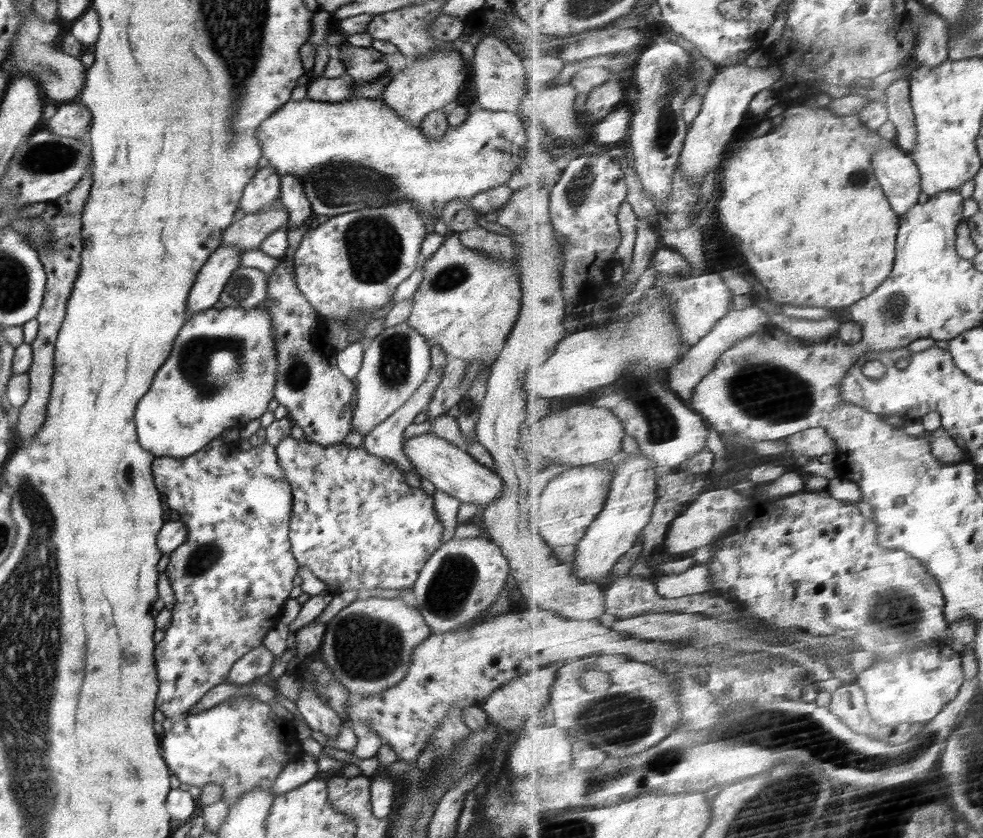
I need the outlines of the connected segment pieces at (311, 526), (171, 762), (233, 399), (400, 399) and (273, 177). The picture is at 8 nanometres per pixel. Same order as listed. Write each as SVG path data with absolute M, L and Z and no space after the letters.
M288 436L275 447L278 458L278 464L284 471L284 476L290 484L292 492L292 514L290 515L290 532L288 538L292 546L294 558L300 568L308 568L326 585L326 589L332 594L348 590L372 593L375 588L384 588L386 590L400 590L401 588L412 588L418 579L422 567L426 564L428 557L434 554L434 551L440 548L442 544L442 534L444 527L442 521L438 519L434 511L433 495L427 494L422 487L412 487L405 481L405 473L402 472L393 462L386 463L382 457L370 454L363 445L359 448L351 448L343 443L332 444L330 446L321 446L312 442L300 442Z
M244 694L244 696L230 696L212 708L178 718L170 730L159 737L162 758L168 766L170 776L176 776L180 783L198 788L206 784L218 784L223 789L222 801L233 805L248 790L274 787L274 780L284 765L302 756L303 749L296 736L295 723L292 719L279 717L269 704L250 694Z
M256 305L254 308L222 308L222 310L216 310L212 307L204 312L198 312L189 316L188 320L183 324L174 346L172 346L170 356L167 356L166 362L156 372L150 389L136 403L133 420L136 424L139 446L151 452L155 457L167 456L181 459L205 448L206 444L209 444L214 438L221 437L227 428L234 428L234 426L238 426L240 429L244 428L246 422L260 418L264 412L268 411L268 404L274 398L278 366L271 315L266 310L263 310L260 305Z
M408 321L385 328L371 341L364 350L360 371L354 379L358 401L353 410L352 430L359 431L364 437L412 396L433 367L427 339L414 331Z
M263 163L244 187L239 207L245 214L252 214L262 211L264 207L272 207L272 203L278 198L280 176L276 170Z

